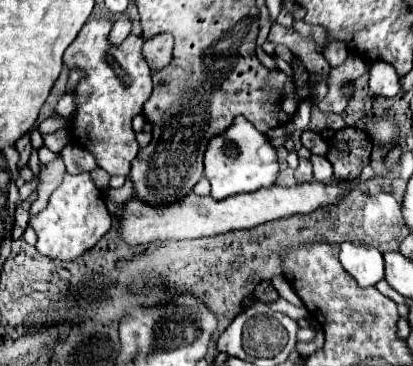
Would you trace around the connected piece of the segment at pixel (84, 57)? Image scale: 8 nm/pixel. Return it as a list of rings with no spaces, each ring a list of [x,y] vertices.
[[[104,19],[90,21],[64,53],[64,61],[70,69],[80,67],[86,73],[86,79],[76,89],[78,109],[72,115],[70,139],[88,149],[96,157],[98,167],[110,175],[128,177],[130,165],[140,151],[132,119],[142,113],[142,105],[152,93],[152,75],[142,57],[142,37],[128,35],[120,47],[112,47],[108,43],[110,27],[110,21]]]

